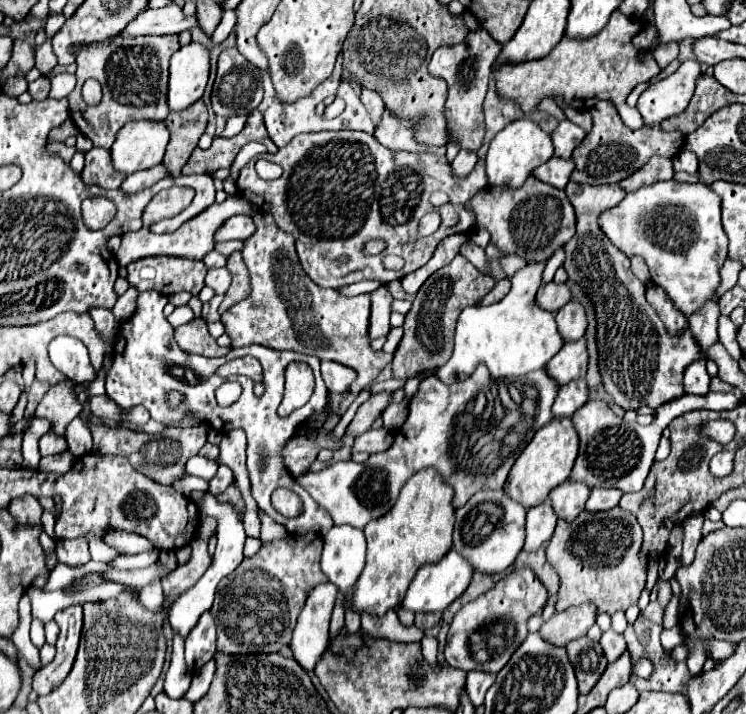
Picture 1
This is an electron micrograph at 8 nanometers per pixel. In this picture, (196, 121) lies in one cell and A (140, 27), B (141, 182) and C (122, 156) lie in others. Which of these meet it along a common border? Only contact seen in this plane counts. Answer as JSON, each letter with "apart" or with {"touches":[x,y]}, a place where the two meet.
{"A":"apart","B":{"touches":[165,167]},"C":{"touches":[168,141]}}

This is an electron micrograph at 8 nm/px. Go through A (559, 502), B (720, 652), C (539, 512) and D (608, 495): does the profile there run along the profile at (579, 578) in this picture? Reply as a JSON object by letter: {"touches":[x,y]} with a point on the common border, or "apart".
{"A":{"touches":[571,520]},"B":"apart","C":{"touches":[553,532]},"D":{"touches":[601,510]}}

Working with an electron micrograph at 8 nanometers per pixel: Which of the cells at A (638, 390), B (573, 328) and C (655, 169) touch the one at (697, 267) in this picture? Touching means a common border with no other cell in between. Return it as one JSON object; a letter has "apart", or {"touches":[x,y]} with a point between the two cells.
{"A":{"touches":[614,245]},"B":"apart","C":{"touches":[649,184]}}

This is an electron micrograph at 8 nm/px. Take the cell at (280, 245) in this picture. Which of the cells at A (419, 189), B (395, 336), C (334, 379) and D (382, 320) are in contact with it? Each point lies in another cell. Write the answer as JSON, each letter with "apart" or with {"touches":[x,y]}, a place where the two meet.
{"A":{"touches":[296,250]},"B":{"touches":[387,352]},"C":{"touches":[344,366]},"D":{"touches":[369,318]}}

